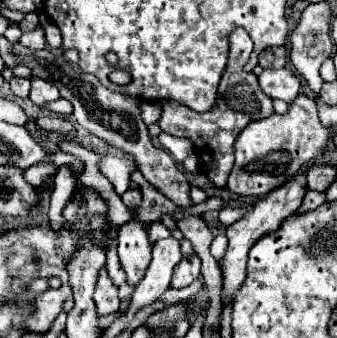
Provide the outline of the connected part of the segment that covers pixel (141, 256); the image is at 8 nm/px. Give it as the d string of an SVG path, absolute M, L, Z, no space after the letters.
M132 220L118 230L118 256L130 284L136 286L142 280L142 274L150 264L150 254L152 248L144 224Z

